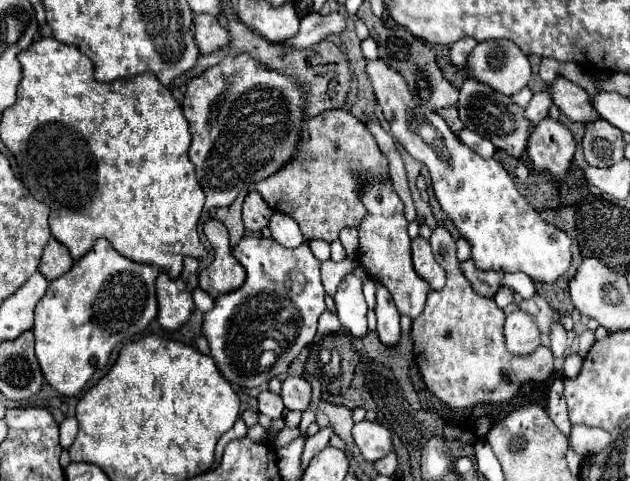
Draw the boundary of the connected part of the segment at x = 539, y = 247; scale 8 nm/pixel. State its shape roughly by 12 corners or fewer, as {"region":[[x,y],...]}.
{"region":[[366,69],[392,135],[428,167],[476,267],[558,281],[570,237],[540,219],[398,71]]}

